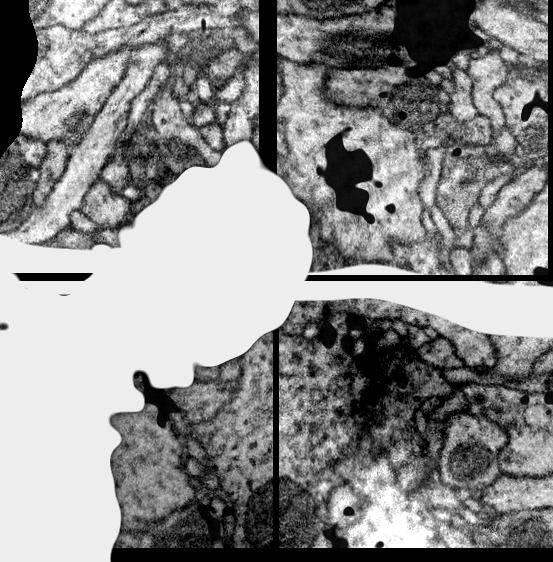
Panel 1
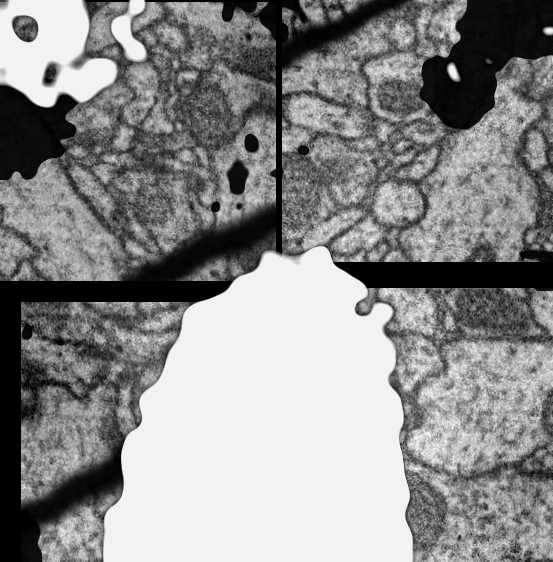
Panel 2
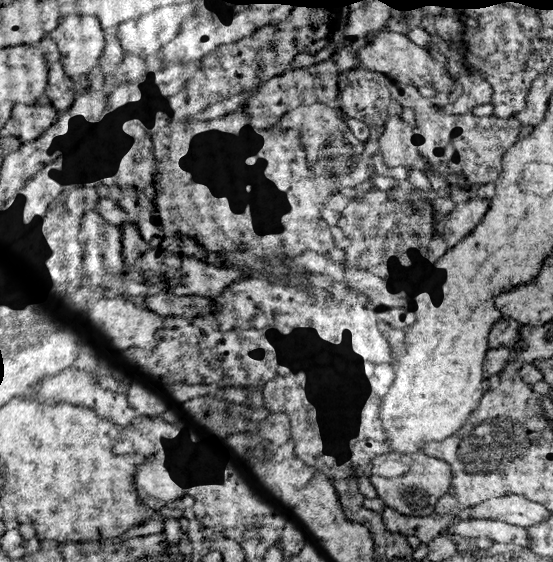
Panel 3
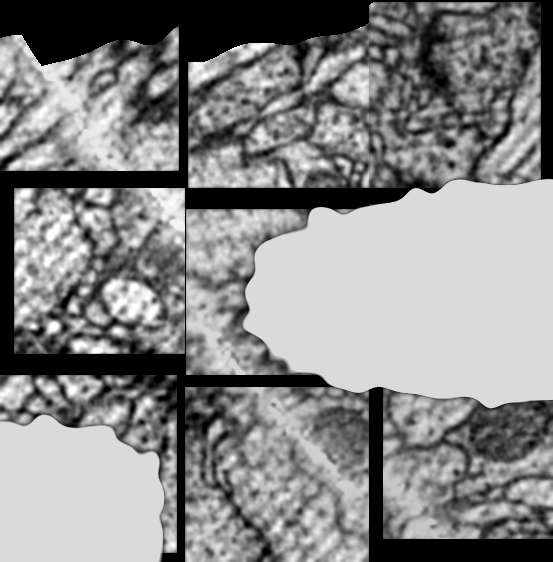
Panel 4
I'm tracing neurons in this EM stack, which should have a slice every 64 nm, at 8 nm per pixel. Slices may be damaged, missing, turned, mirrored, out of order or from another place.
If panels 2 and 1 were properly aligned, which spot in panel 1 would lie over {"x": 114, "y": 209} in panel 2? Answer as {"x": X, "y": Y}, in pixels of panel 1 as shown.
{"x": 507, "y": 194}

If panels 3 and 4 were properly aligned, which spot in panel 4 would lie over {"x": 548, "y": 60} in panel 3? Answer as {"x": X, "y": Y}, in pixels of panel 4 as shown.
{"x": 509, "y": 70}

